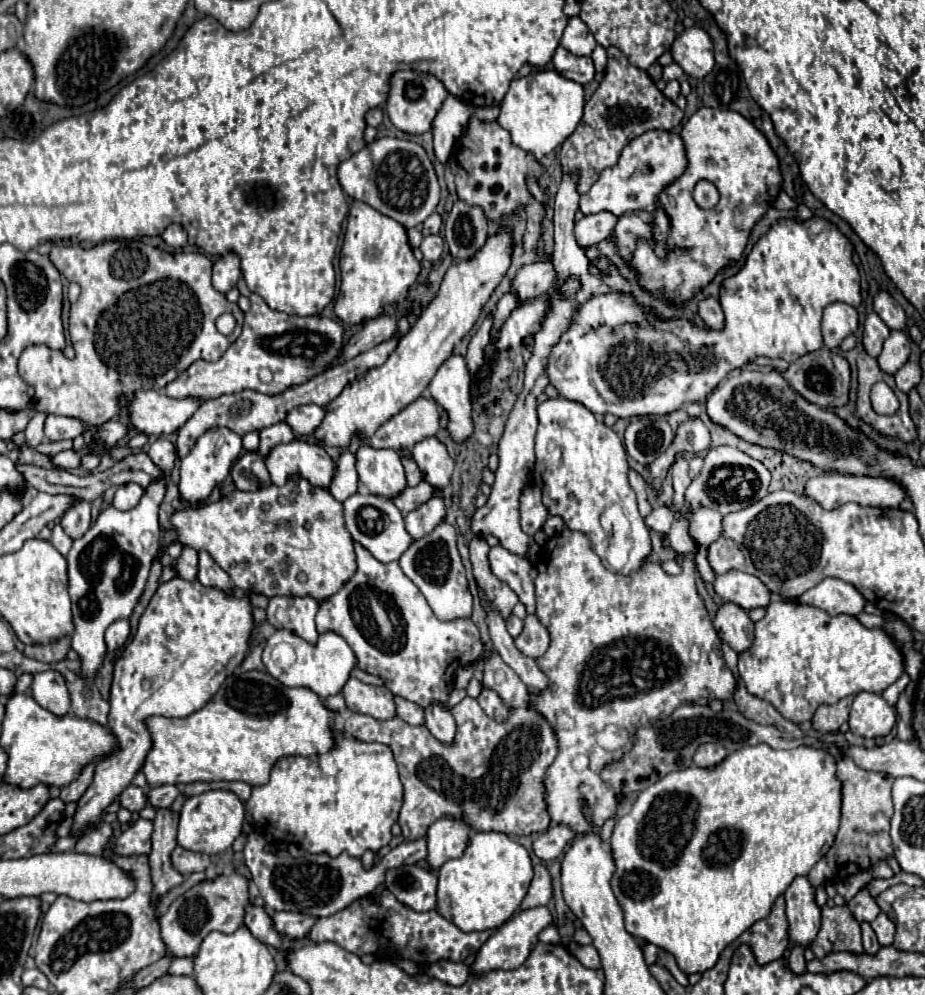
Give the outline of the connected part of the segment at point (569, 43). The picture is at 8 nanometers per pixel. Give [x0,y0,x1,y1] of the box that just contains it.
[562,16,596,56]

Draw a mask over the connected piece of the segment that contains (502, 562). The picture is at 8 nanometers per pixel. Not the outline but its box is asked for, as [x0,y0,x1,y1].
[488,546,534,612]

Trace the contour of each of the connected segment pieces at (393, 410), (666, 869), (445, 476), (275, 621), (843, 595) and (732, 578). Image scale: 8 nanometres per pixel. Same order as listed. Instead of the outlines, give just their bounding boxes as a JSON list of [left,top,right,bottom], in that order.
[[314,226,512,448],[612,744,842,972],[412,438,454,488],[266,596,318,644],[800,578,866,616],[714,570,770,610]]

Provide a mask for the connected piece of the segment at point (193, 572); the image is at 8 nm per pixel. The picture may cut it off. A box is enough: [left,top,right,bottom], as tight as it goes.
[176,548,198,580]

